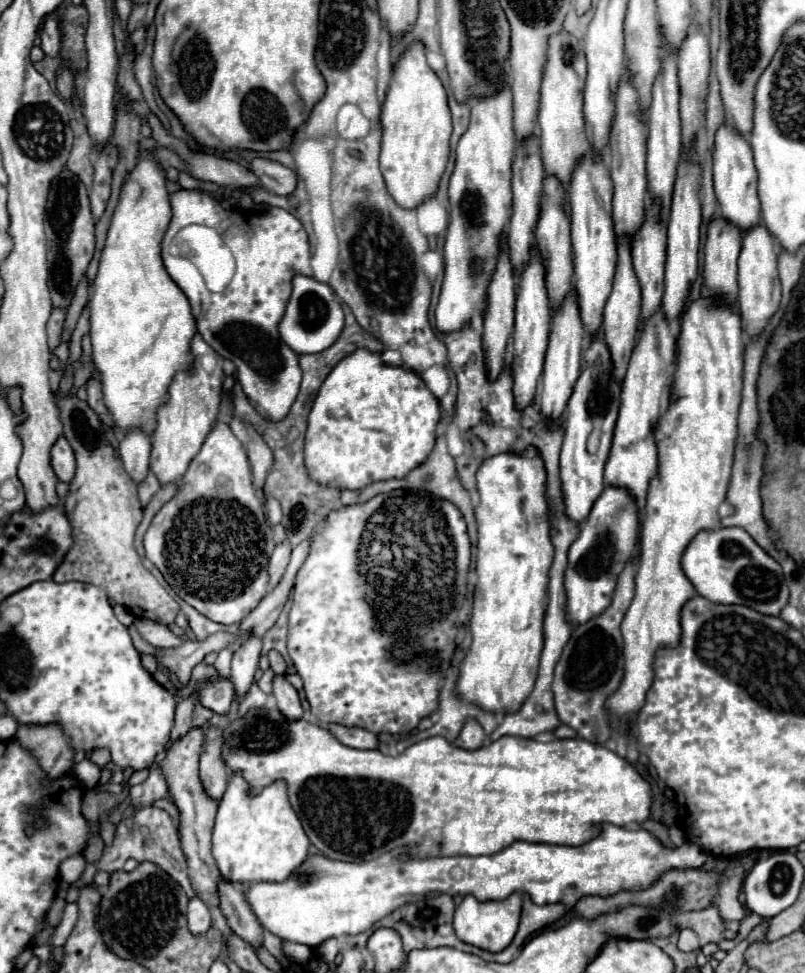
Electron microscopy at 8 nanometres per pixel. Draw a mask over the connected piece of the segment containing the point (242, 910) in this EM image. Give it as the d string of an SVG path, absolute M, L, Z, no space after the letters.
M219 882L219 896L221 896L221 912L227 918L229 928L247 940L253 948L263 944L263 928L259 926L259 920L255 918L255 912L251 906L247 906L247 900L237 886L231 882Z

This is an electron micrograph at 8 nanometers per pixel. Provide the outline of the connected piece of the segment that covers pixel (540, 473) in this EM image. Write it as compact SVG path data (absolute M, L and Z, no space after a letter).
M527 448L521 456L499 454L487 458L477 470L477 490L479 506L475 508L475 518L479 520L479 542L477 542L477 584L473 594L473 614L471 614L471 646L461 662L459 678L455 682L455 694L463 702L471 702L481 710L491 710L495 714L515 712L531 694L539 654L543 648L543 614L549 584L549 568L553 562L553 546L549 540L549 520L547 520L547 500L543 494L545 486L545 466L535 448Z

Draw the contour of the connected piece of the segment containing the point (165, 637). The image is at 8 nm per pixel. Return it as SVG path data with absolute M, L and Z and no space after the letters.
M137 618L133 622L133 626L137 628L137 632L143 636L145 642L149 642L151 646L157 646L157 648L175 648L179 646L183 640L173 634L167 626L163 624L157 624L153 620L147 620L147 618Z

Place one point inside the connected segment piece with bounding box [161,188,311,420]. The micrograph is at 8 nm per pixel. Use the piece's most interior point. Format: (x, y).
(270, 247)

